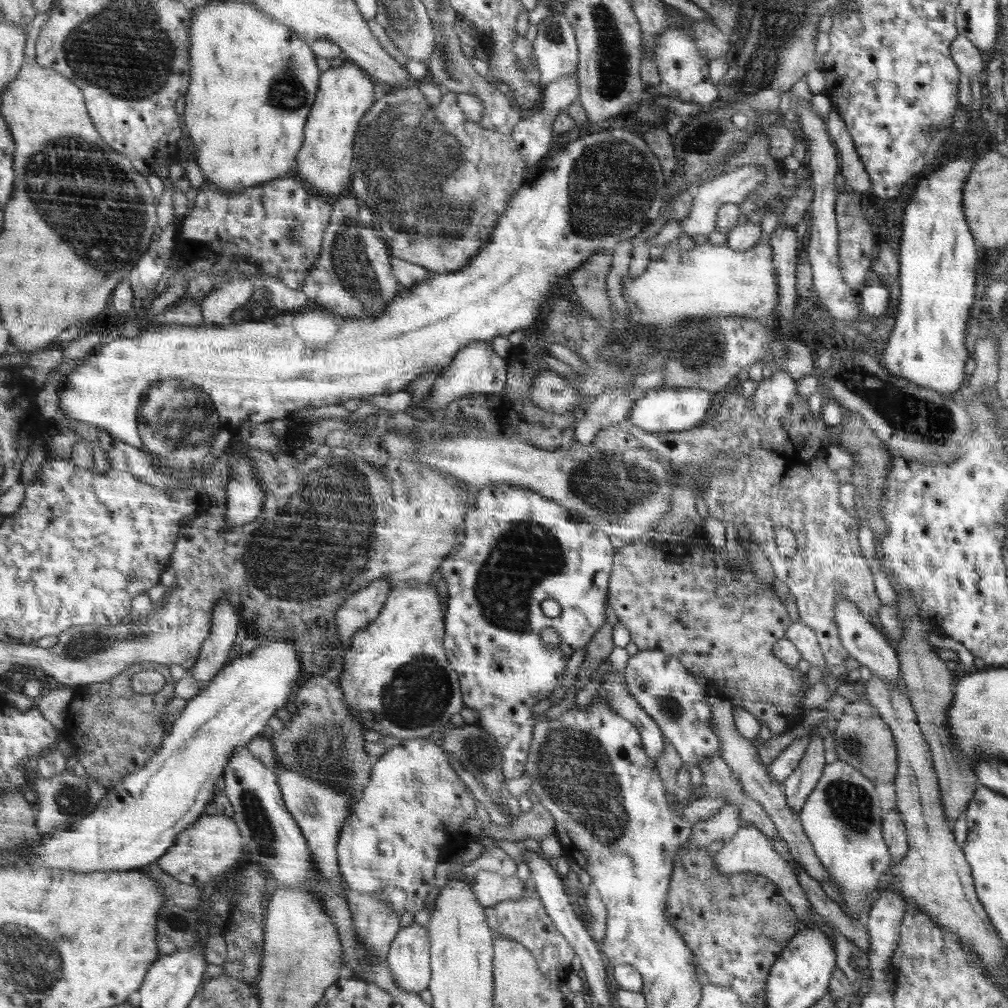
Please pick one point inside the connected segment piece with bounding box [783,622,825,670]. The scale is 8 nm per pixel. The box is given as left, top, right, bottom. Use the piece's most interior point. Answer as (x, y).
(803, 638)

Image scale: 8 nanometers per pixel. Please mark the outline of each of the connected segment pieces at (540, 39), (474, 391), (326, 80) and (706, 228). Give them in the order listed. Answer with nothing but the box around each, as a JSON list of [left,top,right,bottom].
[[533,14,579,90],[427,340,507,412],[295,62,377,200],[677,166,765,238]]

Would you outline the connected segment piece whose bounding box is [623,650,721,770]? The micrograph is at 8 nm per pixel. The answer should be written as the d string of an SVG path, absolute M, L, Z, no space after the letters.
M661 650L637 652L627 660L623 680L641 710L655 720L659 730L663 730L665 740L675 746L685 770L689 770L689 766L699 768L713 754L721 756L721 740L719 734L715 734L713 708L707 704L701 686L689 676L687 666L681 666L675 656L667 656Z

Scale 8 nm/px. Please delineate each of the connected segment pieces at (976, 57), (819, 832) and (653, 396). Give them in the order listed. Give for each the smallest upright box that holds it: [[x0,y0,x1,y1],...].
[[951,32,987,82],[799,762,893,922],[625,388,713,434]]

